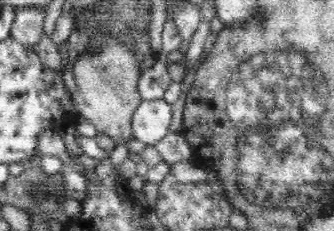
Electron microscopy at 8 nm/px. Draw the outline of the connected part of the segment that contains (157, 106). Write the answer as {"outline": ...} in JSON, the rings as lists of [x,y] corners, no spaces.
{"outline":[[[164,99],[142,100],[131,120],[132,137],[148,146],[155,146],[169,133],[171,104]]]}

